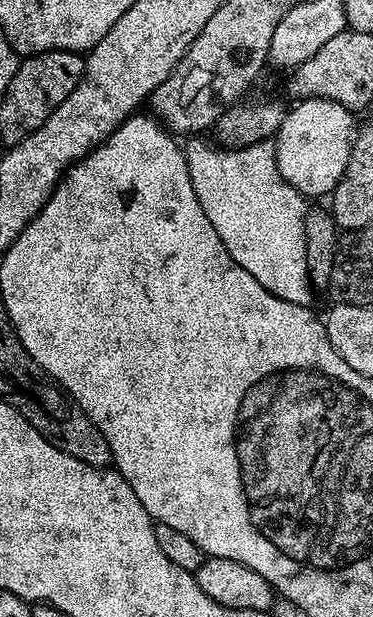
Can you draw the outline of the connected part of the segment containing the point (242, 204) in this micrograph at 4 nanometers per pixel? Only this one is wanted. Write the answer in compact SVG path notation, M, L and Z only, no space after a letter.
M189 138L192 140L183 144L184 156L194 193L198 193L198 205L210 217L222 245L262 289L279 299L307 304L306 199L279 172L275 142L245 143L233 146L233 151L219 151L202 138Z

